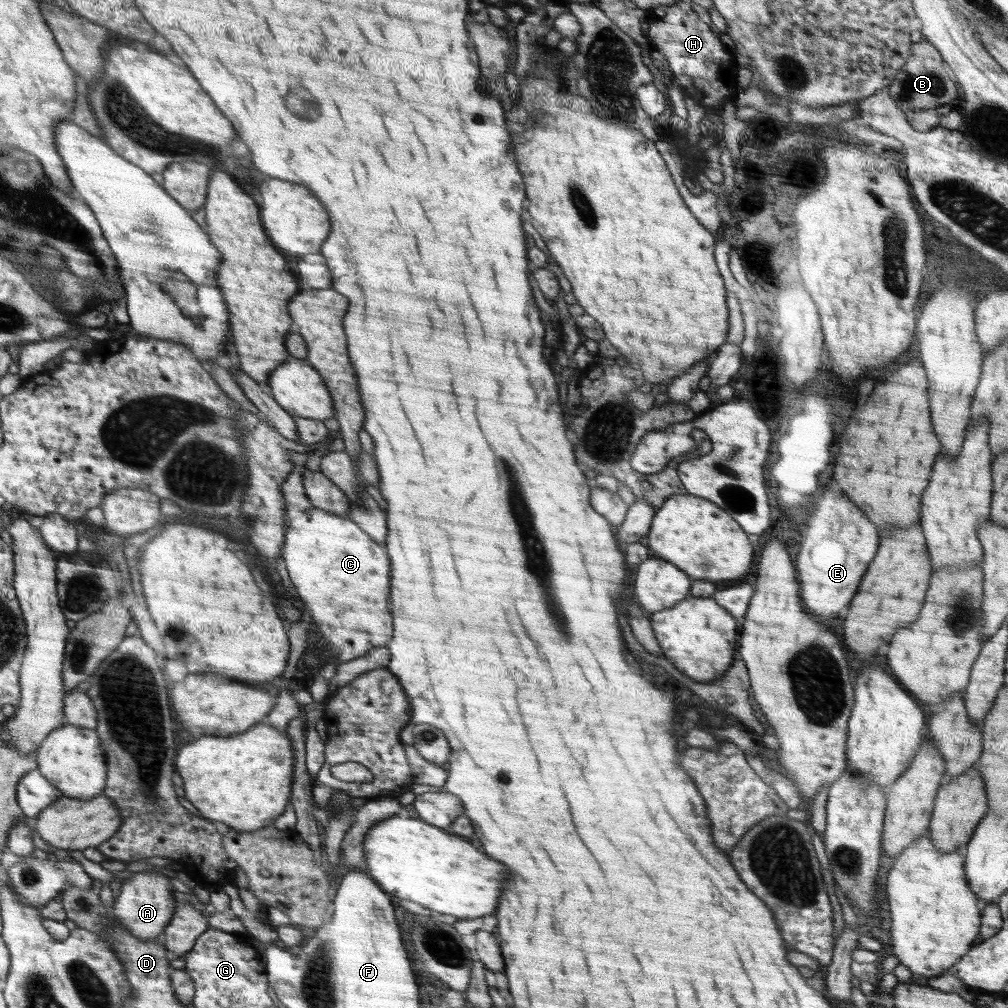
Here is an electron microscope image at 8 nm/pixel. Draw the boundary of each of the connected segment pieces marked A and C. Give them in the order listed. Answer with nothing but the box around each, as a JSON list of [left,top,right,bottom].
[[111,871,174,940],[282,507,392,662]]

